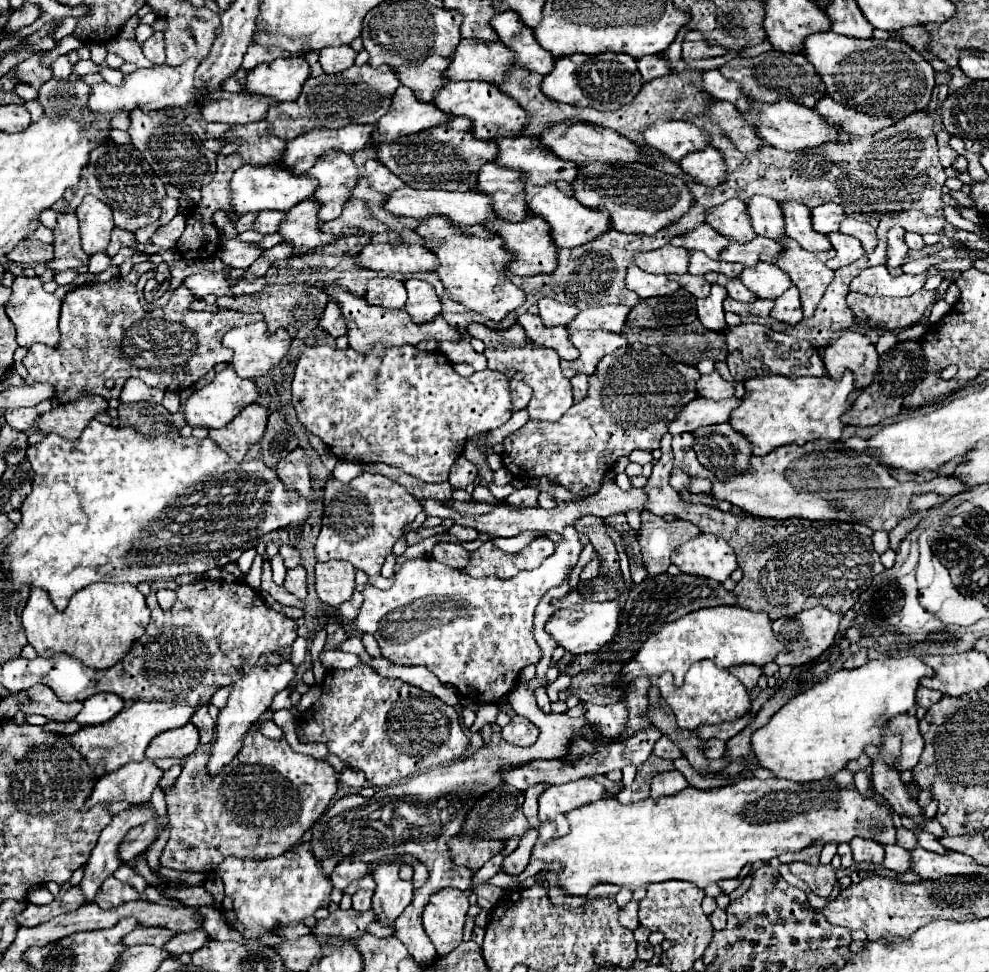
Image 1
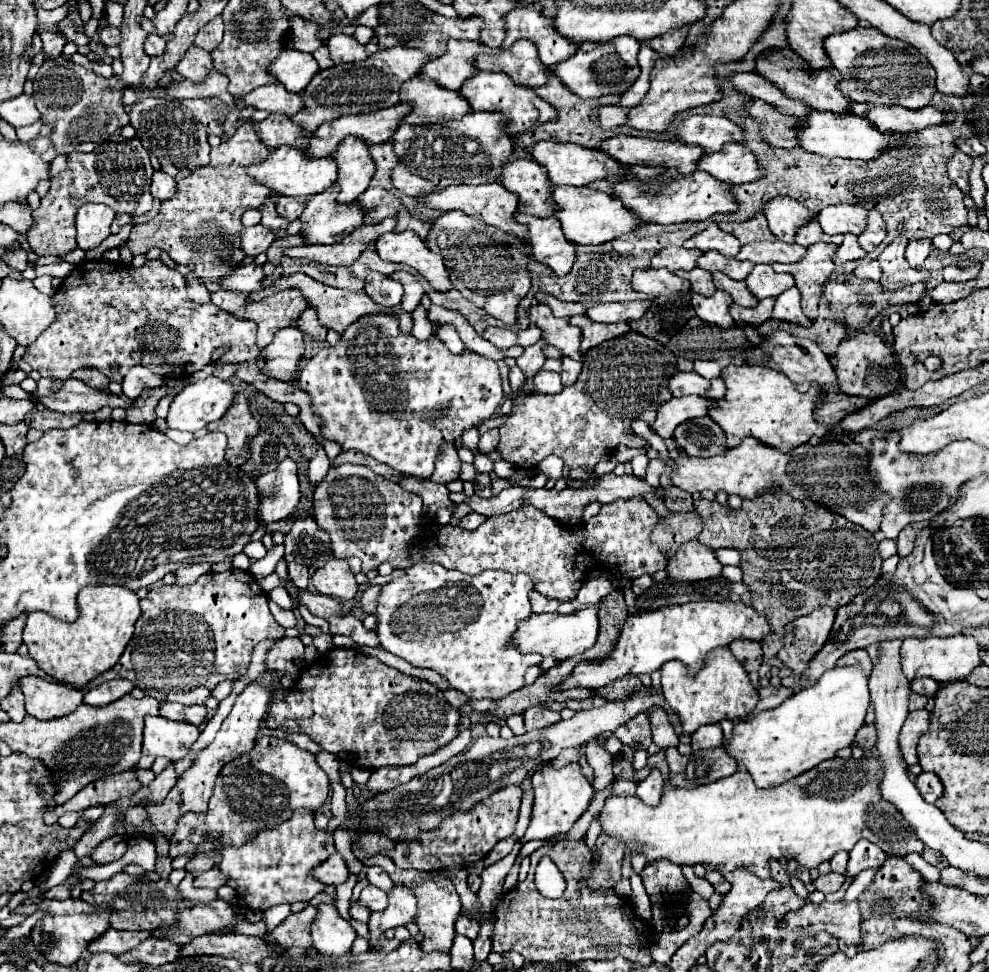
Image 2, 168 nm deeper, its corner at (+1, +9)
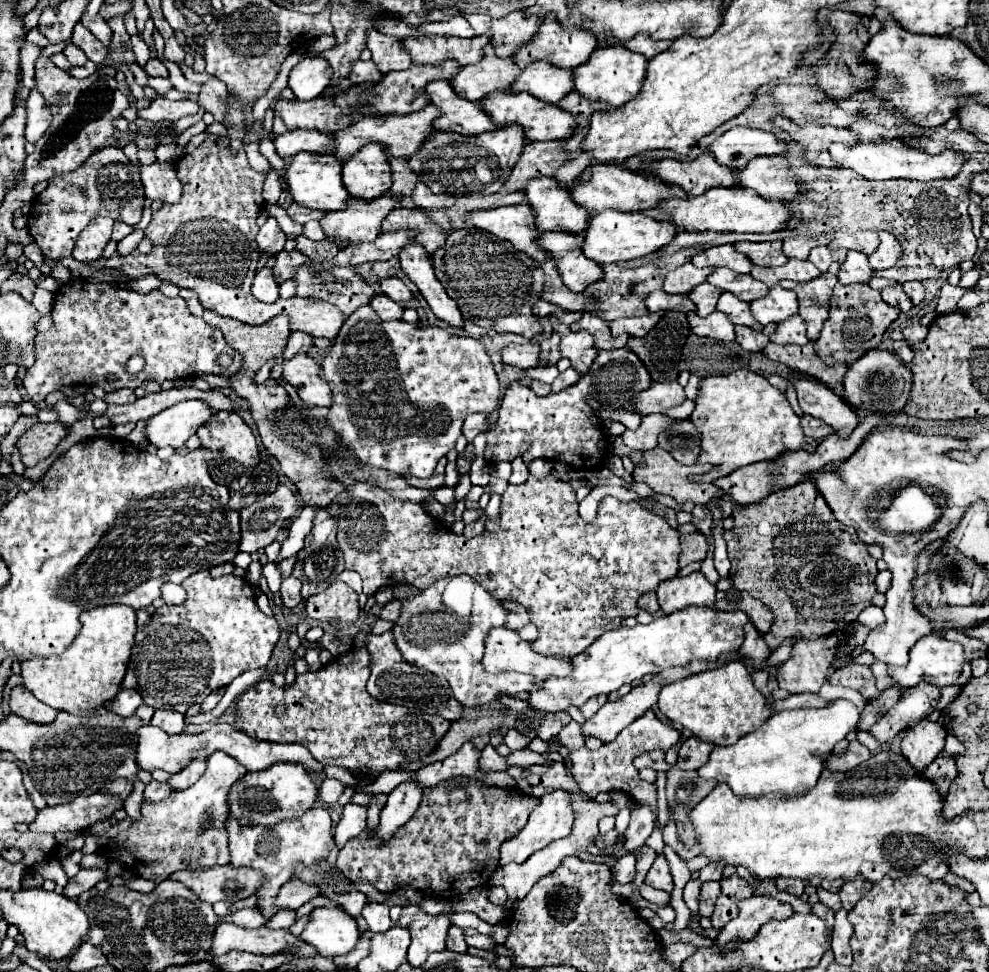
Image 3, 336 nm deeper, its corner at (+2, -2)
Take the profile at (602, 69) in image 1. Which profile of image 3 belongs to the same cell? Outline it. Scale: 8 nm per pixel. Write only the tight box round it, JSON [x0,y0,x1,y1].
[573,46,647,108]

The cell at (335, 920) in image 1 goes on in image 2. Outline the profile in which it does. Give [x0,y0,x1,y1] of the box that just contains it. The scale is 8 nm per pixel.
[266,905,318,947]

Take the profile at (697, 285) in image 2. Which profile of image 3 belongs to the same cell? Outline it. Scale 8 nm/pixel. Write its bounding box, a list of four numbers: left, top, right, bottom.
[689,282,725,318]

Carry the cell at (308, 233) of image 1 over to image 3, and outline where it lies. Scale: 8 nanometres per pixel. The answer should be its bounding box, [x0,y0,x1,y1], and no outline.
[321,194,401,244]

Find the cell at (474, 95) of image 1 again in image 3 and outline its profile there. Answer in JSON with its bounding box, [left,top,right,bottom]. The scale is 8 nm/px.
[479,92,577,140]

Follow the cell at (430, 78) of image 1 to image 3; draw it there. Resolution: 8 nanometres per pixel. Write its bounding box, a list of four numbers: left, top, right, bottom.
[451,44,521,102]

